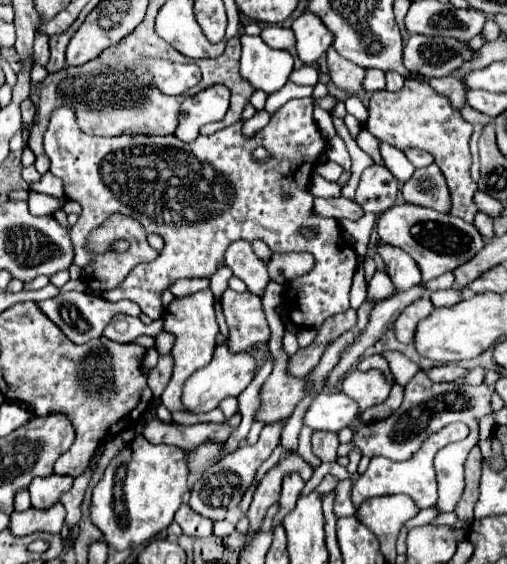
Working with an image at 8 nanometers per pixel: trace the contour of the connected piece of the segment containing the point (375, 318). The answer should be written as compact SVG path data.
M414 285L414 287L410 287L408 291L394 293L390 299L380 301L380 303L374 307L372 315L370 315L370 323L368 323L366 331L356 337L354 345L342 355L338 367L334 367L334 371L330 371L326 385L336 385L336 383L350 371L350 367L362 357L362 353L364 353L370 345L374 345L374 343L394 325L394 321L398 319L400 311L404 311L404 307L410 305L410 303L414 303L416 299L424 297L424 293L426 293L426 289L424 289L422 285Z

